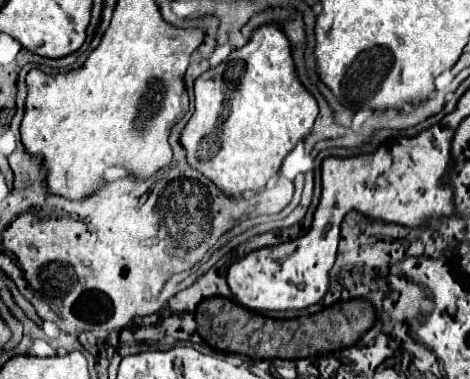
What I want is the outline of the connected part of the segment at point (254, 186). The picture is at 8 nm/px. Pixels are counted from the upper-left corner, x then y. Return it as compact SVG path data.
M271 21L257 27L245 47L231 51L225 61L195 79L195 113L183 129L181 143L187 149L189 165L209 177L225 195L259 191L279 171L281 161L297 141L311 133L317 115L315 97L299 81L289 37L277 21Z

